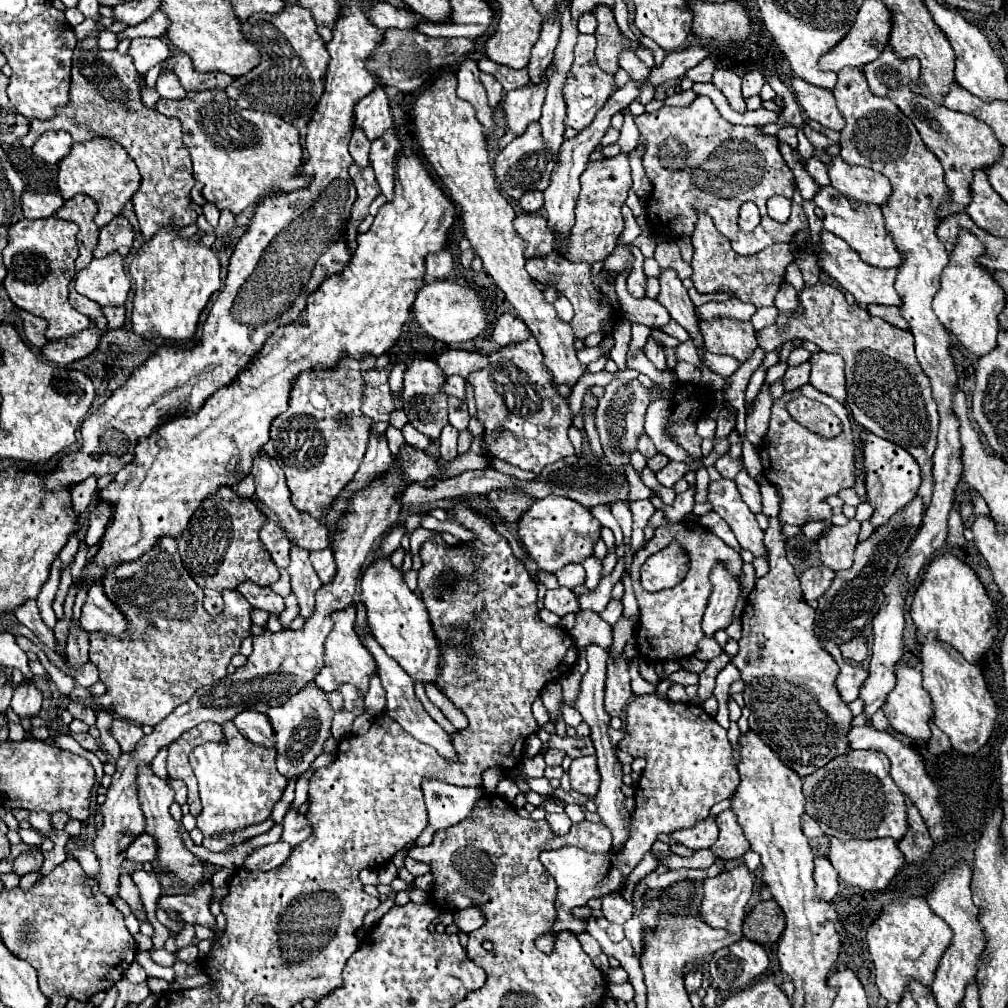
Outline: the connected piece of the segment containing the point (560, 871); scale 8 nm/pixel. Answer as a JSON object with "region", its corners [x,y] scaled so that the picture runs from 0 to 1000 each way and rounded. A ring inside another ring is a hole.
{"region":[[[631,689],[621,699],[619,723],[621,731],[613,737],[613,743],[641,753],[641,763],[631,779],[631,803],[625,809],[625,830],[615,842],[607,842],[605,848],[587,848],[569,840],[556,840],[536,848],[538,858],[554,878],[549,922],[532,932],[532,939],[538,945],[548,945],[554,925],[581,925],[582,912],[569,911],[566,904],[580,899],[585,892],[613,886],[619,872],[637,854],[637,848],[645,844],[655,826],[688,820],[702,811],[710,797],[722,793],[732,781],[732,765],[724,755],[726,741],[720,725],[696,701],[667,697],[651,689]]]}

